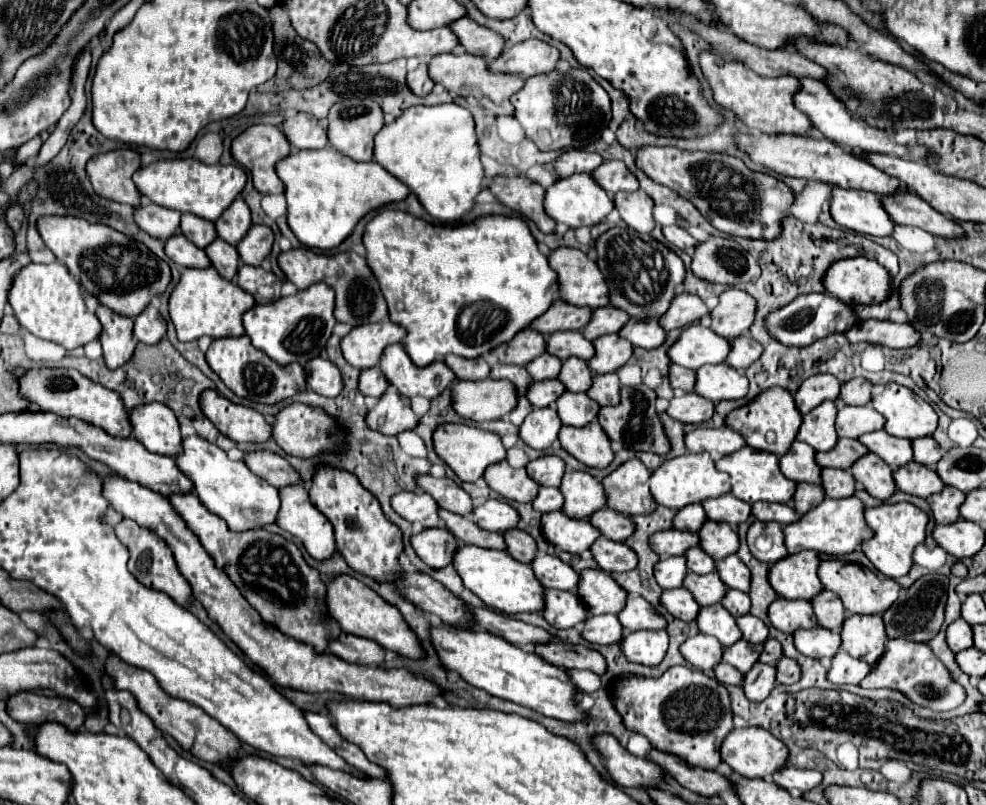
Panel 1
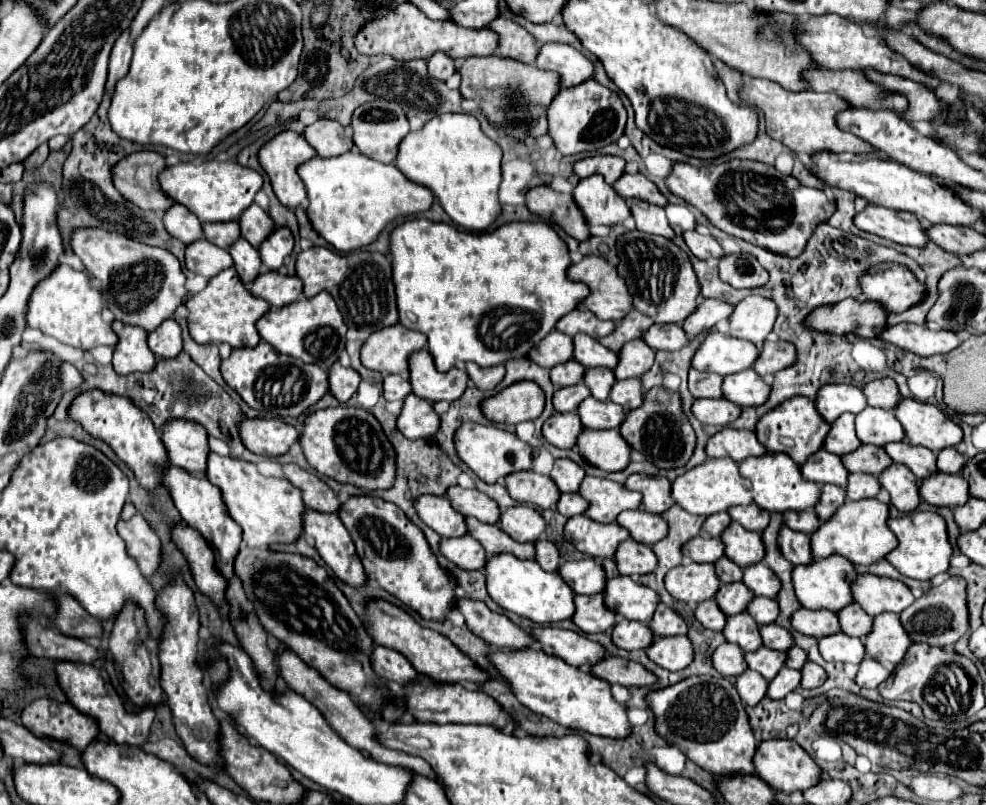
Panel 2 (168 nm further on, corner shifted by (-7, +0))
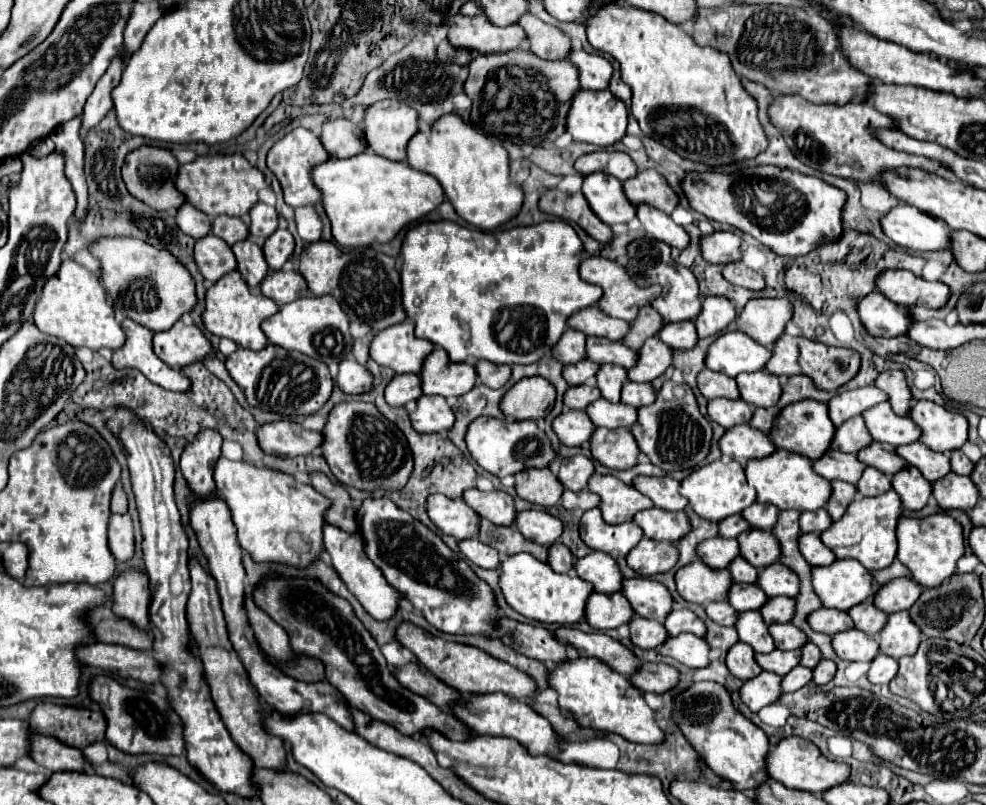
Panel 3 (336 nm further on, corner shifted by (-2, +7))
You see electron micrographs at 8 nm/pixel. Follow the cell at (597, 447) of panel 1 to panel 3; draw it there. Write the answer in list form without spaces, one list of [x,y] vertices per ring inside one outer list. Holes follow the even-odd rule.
[[[596,428],[590,438],[590,452],[610,470],[628,470],[636,464],[640,448],[628,428]]]

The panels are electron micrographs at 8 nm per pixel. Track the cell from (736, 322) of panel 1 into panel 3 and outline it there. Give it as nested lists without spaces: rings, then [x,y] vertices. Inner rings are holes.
[[[752,298],[738,312],[738,330],[756,338],[764,346],[772,346],[792,318],[792,304],[786,298]]]

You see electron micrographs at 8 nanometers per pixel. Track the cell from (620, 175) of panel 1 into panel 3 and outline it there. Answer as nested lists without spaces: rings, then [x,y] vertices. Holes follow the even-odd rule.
[[[656,170],[638,172],[636,178],[628,178],[628,182],[622,182],[622,186],[626,198],[634,206],[644,202],[670,214],[678,204],[678,194],[668,186],[664,176],[660,176]]]

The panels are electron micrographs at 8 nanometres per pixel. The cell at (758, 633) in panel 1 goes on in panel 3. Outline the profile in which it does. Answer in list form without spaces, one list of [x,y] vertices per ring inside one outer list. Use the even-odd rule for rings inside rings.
[[[772,624],[768,628],[776,648],[780,650],[796,650],[802,644],[806,644],[806,634],[802,630],[798,630],[794,624]]]

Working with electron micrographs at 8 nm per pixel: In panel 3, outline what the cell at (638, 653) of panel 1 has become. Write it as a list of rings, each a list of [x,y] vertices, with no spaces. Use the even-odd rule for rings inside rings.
[[[680,634],[680,636],[670,636],[666,638],[664,646],[658,648],[662,656],[674,658],[682,662],[688,668],[704,668],[710,662],[710,648],[704,638],[698,638],[694,634]]]

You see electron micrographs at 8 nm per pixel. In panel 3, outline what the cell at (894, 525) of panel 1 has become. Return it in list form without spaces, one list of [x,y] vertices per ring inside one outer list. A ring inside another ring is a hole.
[[[932,514],[926,518],[900,516],[896,534],[898,534],[896,558],[914,574],[918,584],[934,588],[956,572],[956,562],[964,554],[964,538],[962,526],[948,514]]]

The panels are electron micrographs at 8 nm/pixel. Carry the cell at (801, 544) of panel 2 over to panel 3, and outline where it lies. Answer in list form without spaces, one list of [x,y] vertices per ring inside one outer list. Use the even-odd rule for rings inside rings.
[[[802,534],[798,538],[800,554],[806,558],[810,566],[828,566],[830,562],[836,560],[836,556],[822,544],[820,536],[816,534]]]

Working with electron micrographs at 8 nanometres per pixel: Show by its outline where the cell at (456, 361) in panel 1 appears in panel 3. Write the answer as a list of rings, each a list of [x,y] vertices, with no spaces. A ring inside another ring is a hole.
[[[488,360],[476,362],[476,374],[482,384],[488,388],[502,388],[510,378],[510,366],[506,364],[492,364]]]

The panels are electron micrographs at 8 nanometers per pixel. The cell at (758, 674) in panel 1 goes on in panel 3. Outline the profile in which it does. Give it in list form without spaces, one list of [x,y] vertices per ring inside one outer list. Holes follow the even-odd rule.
[[[796,666],[794,670],[790,670],[786,676],[782,676],[782,692],[794,692],[802,686],[806,686],[812,680],[812,670],[804,668],[804,666]]]

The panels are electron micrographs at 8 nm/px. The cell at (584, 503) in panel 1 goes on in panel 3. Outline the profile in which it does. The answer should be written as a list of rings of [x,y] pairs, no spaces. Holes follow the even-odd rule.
[[[594,474],[592,480],[588,480],[588,490],[600,496],[600,512],[604,522],[608,524],[620,524],[626,520],[632,520],[632,516],[638,510],[652,508],[652,500],[648,500],[644,494],[640,494],[634,486],[628,486],[620,482],[612,474]]]

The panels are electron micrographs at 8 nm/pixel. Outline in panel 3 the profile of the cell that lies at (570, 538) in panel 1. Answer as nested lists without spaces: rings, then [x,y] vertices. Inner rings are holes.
[[[598,508],[584,512],[580,518],[580,538],[592,550],[600,550],[606,554],[610,550],[618,550],[622,554],[628,554],[642,536],[642,530],[634,522],[606,524]]]

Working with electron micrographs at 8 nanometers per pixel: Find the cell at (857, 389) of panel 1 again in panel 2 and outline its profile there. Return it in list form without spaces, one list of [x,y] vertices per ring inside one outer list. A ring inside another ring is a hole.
[[[881,377],[875,381],[869,381],[863,387],[863,393],[869,401],[871,407],[881,407],[881,409],[895,409],[901,401],[901,393],[897,383],[891,377]]]

